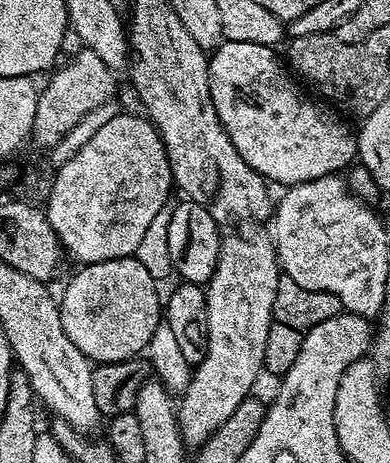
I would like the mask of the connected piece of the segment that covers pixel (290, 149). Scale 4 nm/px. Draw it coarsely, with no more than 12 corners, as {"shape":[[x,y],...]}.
{"shape":[[224,40],[210,98],[238,154],[291,186],[347,169],[358,136],[266,44]]}

